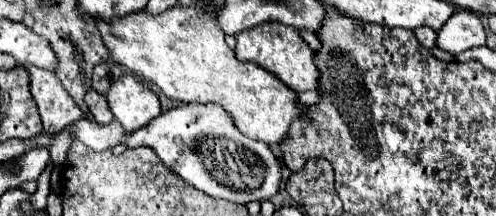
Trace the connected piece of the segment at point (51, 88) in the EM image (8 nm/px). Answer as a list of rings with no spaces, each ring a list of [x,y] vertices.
[[[25,64],[25,68],[31,72],[31,92],[39,106],[43,130],[47,134],[55,134],[55,132],[63,130],[65,126],[77,122],[79,118],[91,118],[69,96],[69,92],[63,88],[63,84],[55,76],[55,72],[31,68],[27,64]]]

